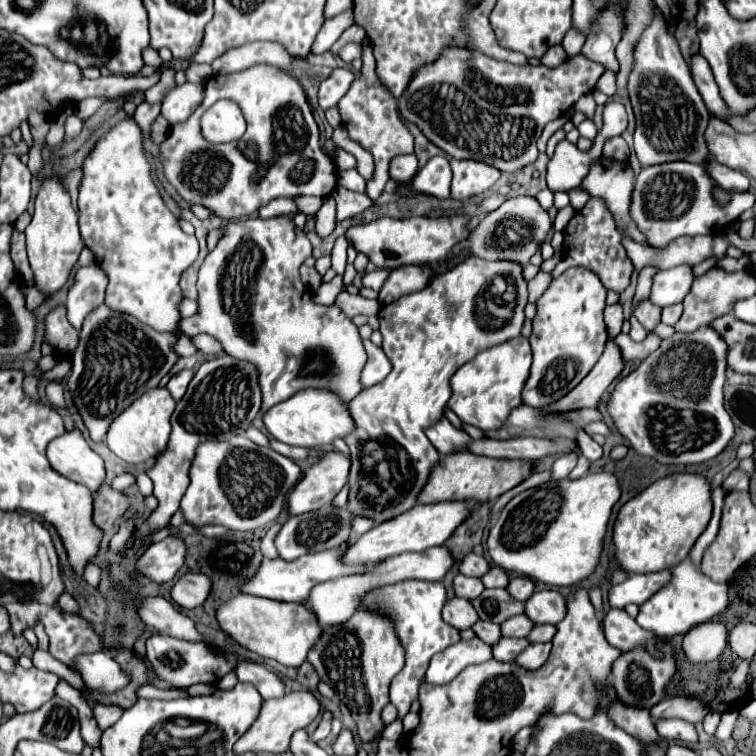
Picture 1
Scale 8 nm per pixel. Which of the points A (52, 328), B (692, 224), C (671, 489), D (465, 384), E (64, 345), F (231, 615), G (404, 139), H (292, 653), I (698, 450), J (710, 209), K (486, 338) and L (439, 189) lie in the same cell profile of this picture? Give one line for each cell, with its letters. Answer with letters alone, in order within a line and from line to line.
A E
B J
C
D
F H
G
I
K
L

